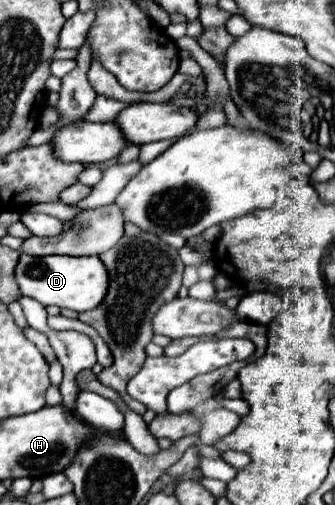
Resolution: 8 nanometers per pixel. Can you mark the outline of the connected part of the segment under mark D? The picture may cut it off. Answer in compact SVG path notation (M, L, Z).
M22 255L16 267L16 281L22 295L40 301L42 305L58 305L74 311L96 309L100 301L104 301L108 293L108 271L100 257L64 257L64 255L48 255L48 257L30 257Z

